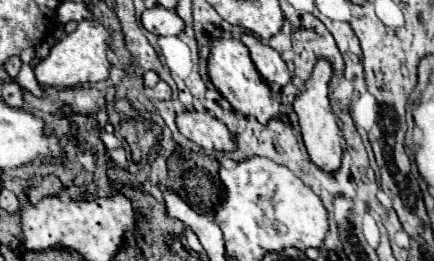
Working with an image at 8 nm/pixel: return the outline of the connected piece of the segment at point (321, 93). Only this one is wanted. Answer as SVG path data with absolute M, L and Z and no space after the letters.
M318 60L306 90L294 100L294 112L298 114L298 122L300 122L300 130L302 130L302 138L308 150L310 160L324 172L334 174L340 168L340 160L342 160L342 148L340 142L342 138L338 136L338 120L330 110L330 102L328 102L328 80L332 76L332 68L326 60Z

